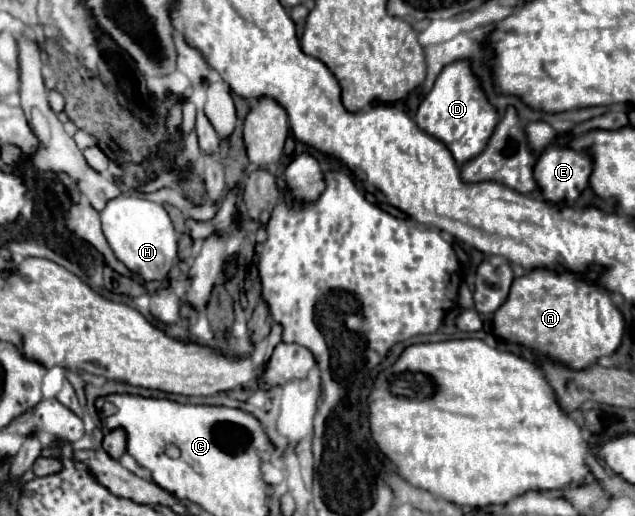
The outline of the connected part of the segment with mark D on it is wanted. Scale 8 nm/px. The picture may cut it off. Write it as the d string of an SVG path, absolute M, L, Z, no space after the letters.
M468 58L456 60L442 70L432 92L424 98L416 112L416 124L430 136L444 142L458 164L464 164L484 150L498 120L500 112L490 104L488 94L482 88L482 80L472 74Z

